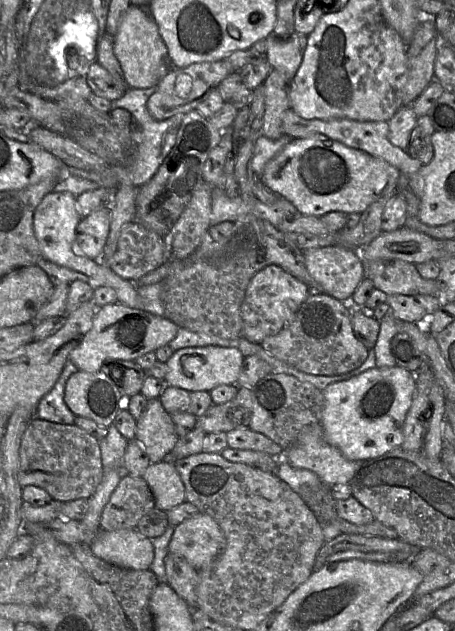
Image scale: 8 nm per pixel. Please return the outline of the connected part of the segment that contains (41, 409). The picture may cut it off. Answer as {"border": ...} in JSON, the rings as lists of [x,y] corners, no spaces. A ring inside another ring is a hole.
{"border":[[[68,359],[53,388],[38,402],[34,418],[59,424],[74,424],[76,415],[64,401],[64,389],[68,378],[77,371],[77,367]]]}

